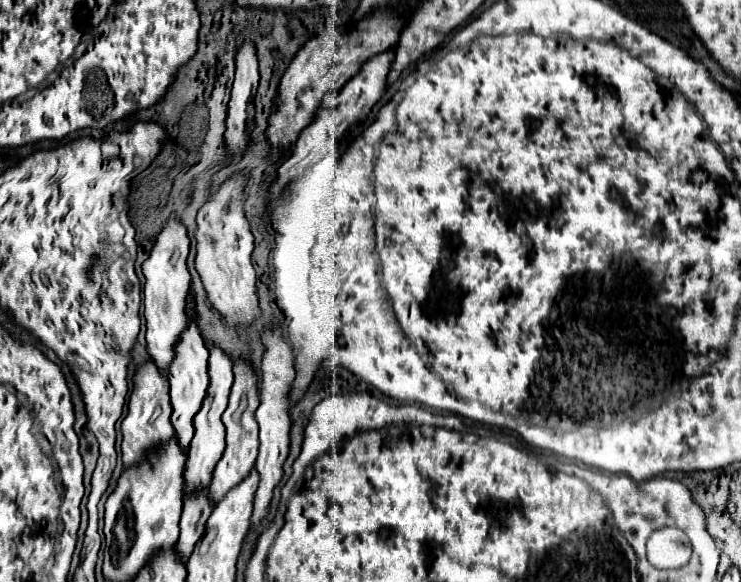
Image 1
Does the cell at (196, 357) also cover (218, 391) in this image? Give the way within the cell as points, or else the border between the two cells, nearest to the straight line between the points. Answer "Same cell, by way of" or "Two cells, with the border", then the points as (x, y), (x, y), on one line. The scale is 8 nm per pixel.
Two cells, with the border (186, 451), (194, 437), (193, 419), (201, 410), (203, 401), (207, 396), (207, 389), (209, 388), (208, 346)

